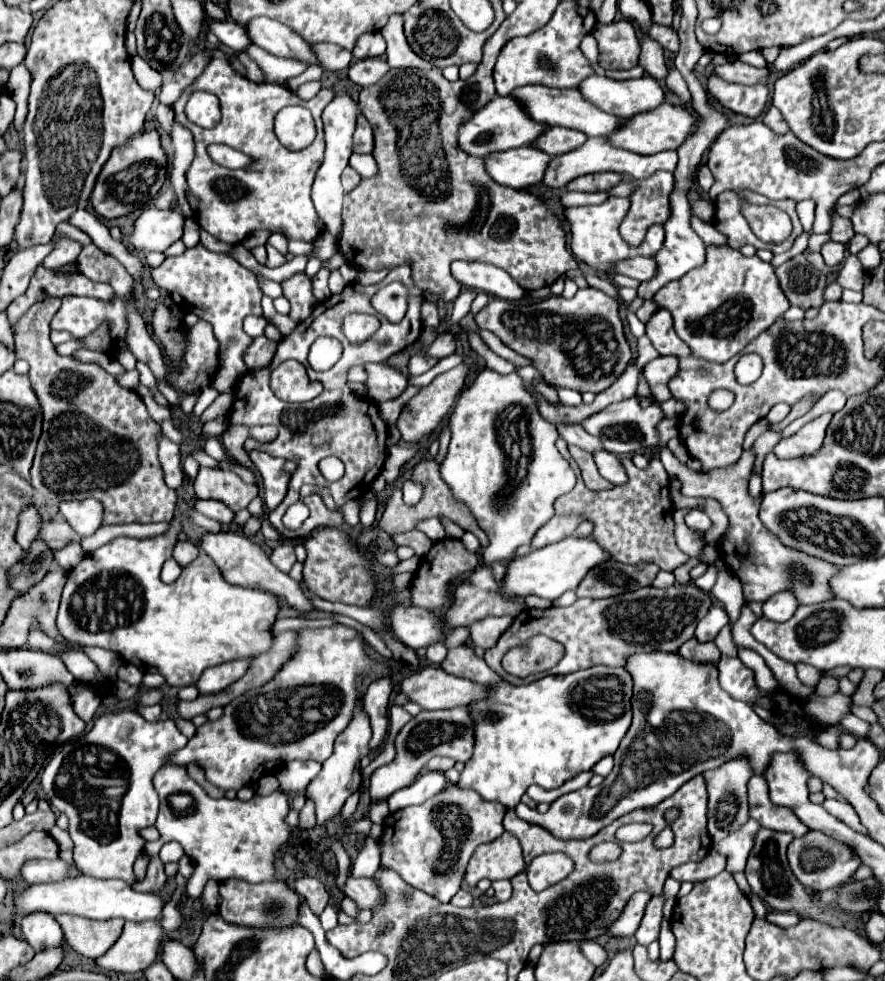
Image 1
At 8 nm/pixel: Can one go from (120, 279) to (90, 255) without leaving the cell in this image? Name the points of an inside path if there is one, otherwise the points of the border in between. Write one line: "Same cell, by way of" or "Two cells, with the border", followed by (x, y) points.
Same cell, by way of (109, 262)

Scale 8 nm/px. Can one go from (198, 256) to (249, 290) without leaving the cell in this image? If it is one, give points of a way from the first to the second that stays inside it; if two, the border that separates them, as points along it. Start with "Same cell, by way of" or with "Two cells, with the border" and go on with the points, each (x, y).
Same cell, by way of (214, 262), (233, 279)

